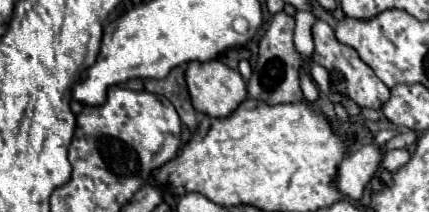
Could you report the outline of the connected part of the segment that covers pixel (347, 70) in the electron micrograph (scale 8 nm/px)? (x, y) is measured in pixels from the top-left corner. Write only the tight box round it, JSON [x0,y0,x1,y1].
[311,20,389,110]

